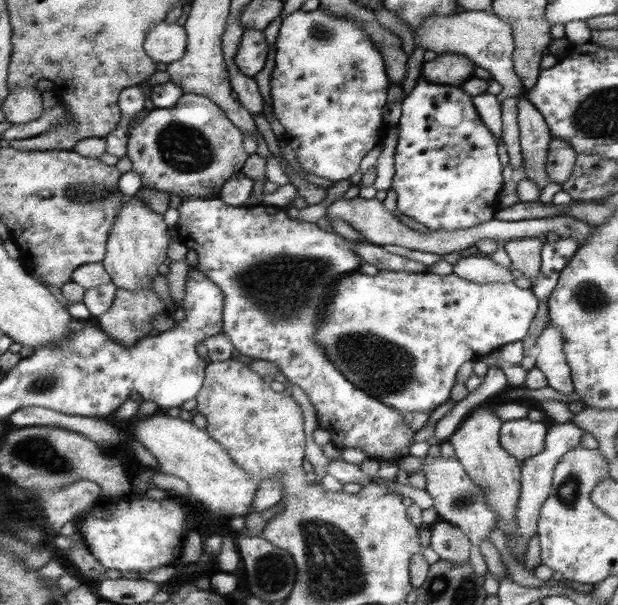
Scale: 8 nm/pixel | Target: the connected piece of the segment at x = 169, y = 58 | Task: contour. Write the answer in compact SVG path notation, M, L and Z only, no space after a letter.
M161 21L151 28L145 41L146 52L155 58L157 63L178 61L186 53L187 30L178 22L166 24Z

